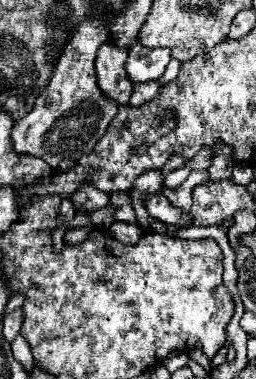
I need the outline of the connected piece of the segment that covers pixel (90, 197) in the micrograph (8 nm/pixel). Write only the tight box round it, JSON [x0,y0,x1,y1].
[72,181,110,211]

